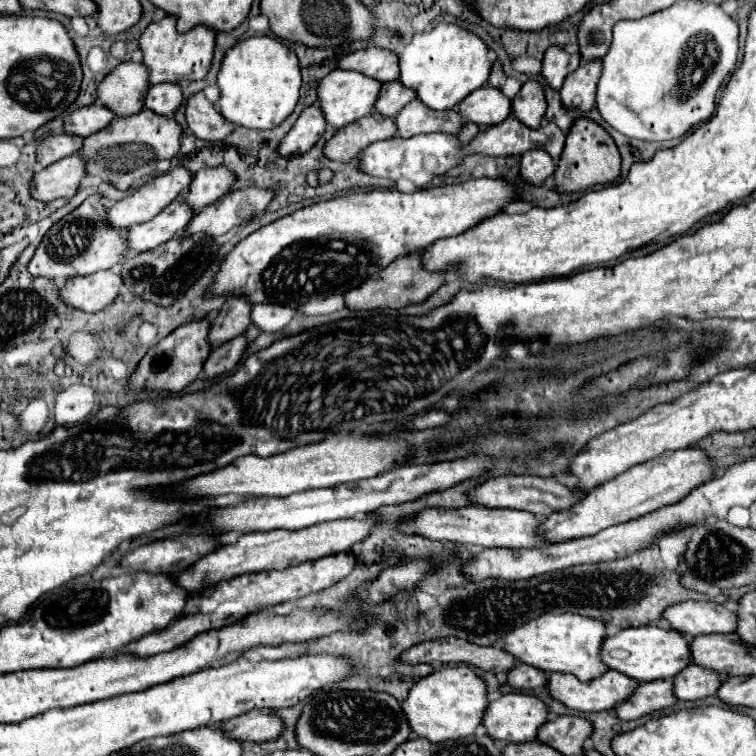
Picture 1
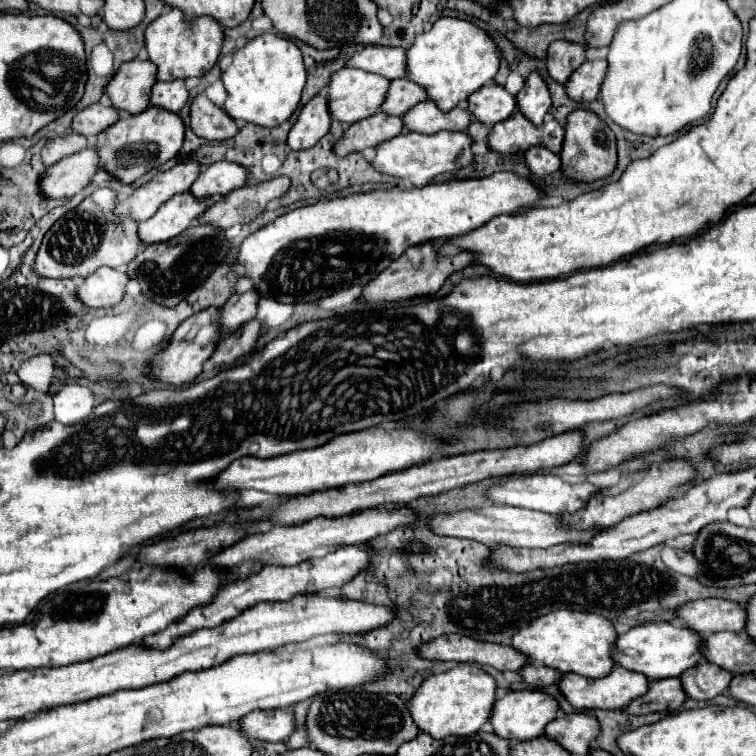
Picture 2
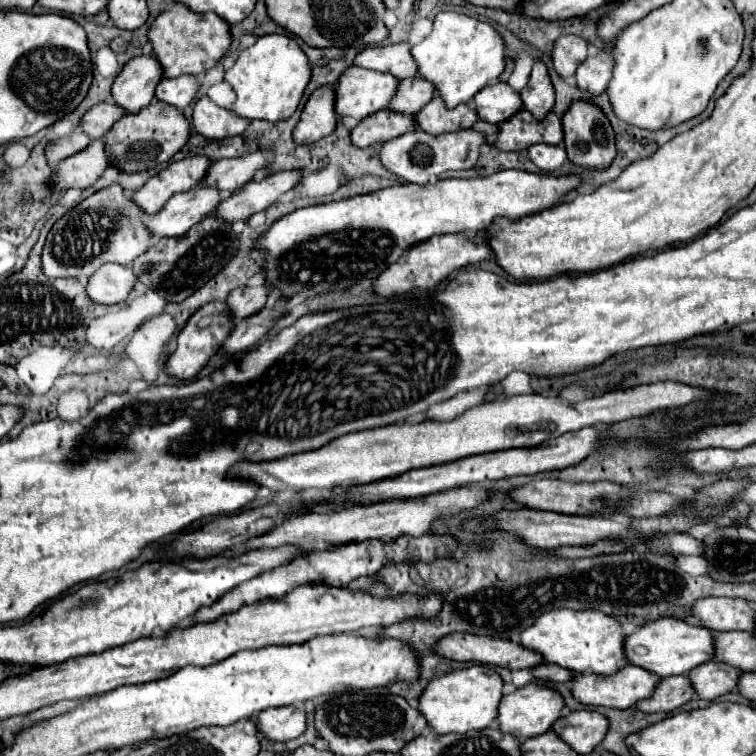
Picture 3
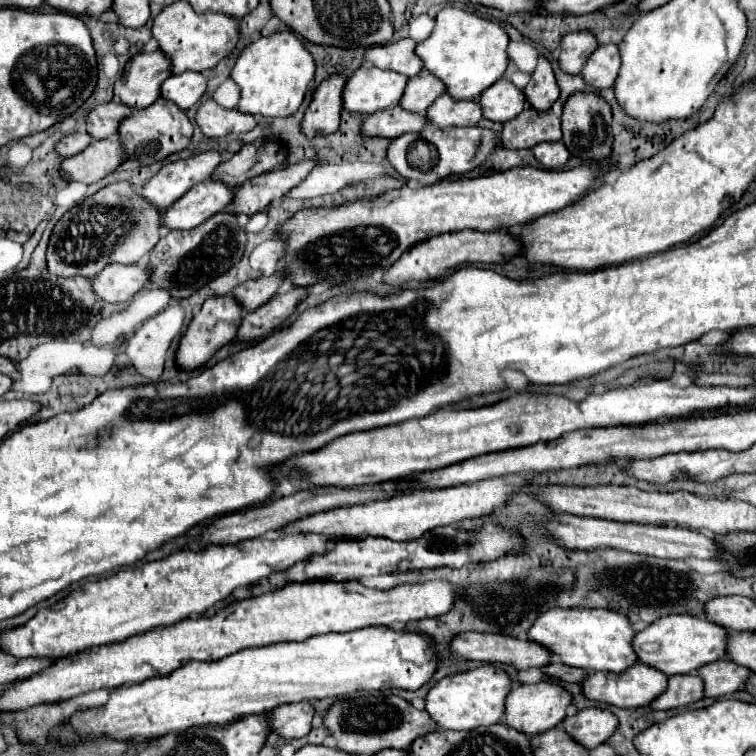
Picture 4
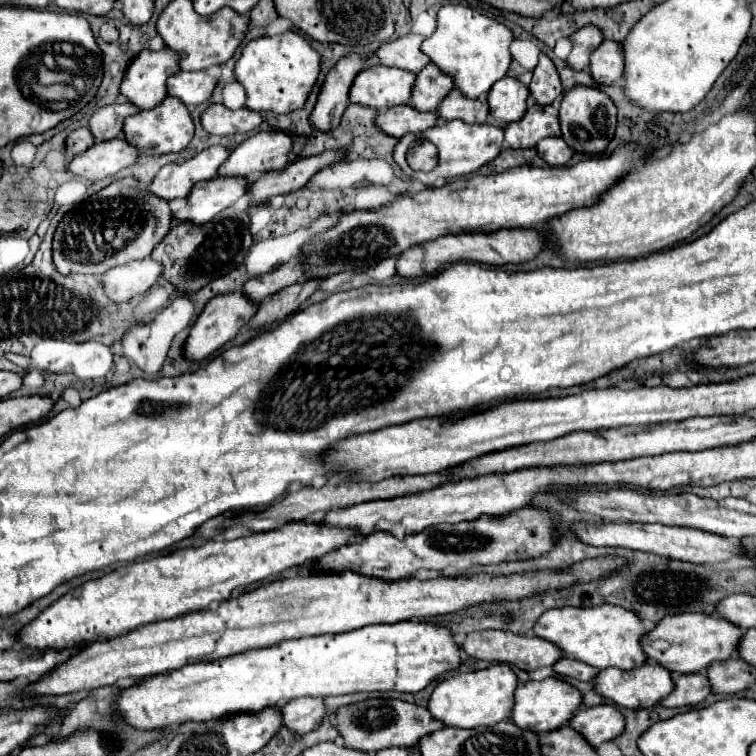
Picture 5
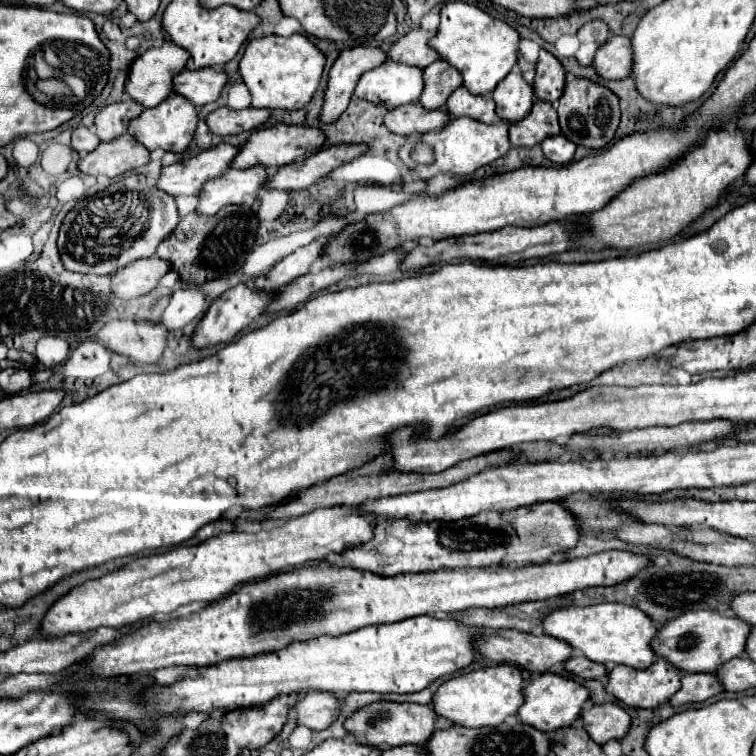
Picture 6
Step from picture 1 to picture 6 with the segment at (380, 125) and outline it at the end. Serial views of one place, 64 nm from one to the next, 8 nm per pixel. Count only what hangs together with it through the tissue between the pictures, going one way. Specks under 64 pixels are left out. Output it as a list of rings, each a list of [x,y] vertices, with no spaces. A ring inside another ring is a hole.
[[[414,102],[408,106],[398,106],[394,110],[388,112],[388,116],[384,118],[384,124],[388,126],[388,130],[392,130],[394,134],[402,134],[402,136],[410,136],[414,132],[418,134],[426,134],[426,132],[434,132],[444,128],[444,124],[448,124],[452,118],[448,116],[448,112],[444,110],[426,110],[422,104]]]

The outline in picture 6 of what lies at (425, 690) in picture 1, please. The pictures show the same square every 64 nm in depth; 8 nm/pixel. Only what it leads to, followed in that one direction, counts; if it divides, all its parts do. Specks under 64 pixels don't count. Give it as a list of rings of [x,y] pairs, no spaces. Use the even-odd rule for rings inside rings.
[[[496,664],[446,680],[434,694],[432,708],[436,710],[438,716],[452,720],[454,724],[460,726],[468,728],[496,726],[502,724],[508,716],[516,716],[520,704],[524,704],[522,690],[524,690],[524,678],[520,668],[516,668],[514,664]]]

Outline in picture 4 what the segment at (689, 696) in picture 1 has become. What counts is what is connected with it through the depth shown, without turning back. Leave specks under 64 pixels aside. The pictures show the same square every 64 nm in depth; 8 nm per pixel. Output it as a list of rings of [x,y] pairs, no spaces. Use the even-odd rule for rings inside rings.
[[[716,660],[702,666],[698,676],[704,680],[704,696],[720,698],[742,690],[752,672],[740,664],[732,664],[730,660]]]

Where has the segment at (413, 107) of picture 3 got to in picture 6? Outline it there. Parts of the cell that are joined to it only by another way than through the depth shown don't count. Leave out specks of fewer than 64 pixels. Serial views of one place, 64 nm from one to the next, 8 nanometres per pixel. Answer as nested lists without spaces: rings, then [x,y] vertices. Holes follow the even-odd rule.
[[[444,60],[432,62],[424,68],[424,92],[420,96],[420,104],[424,108],[442,108],[444,100],[462,86],[460,74],[450,64],[444,64]]]

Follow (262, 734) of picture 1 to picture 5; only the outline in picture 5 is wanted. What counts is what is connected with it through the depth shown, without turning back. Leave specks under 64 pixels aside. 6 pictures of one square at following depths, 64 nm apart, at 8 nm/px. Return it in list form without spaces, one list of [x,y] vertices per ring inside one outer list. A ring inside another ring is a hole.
[[[304,698],[304,700],[290,700],[282,708],[284,726],[288,726],[296,734],[306,734],[318,728],[326,716],[324,698]]]

